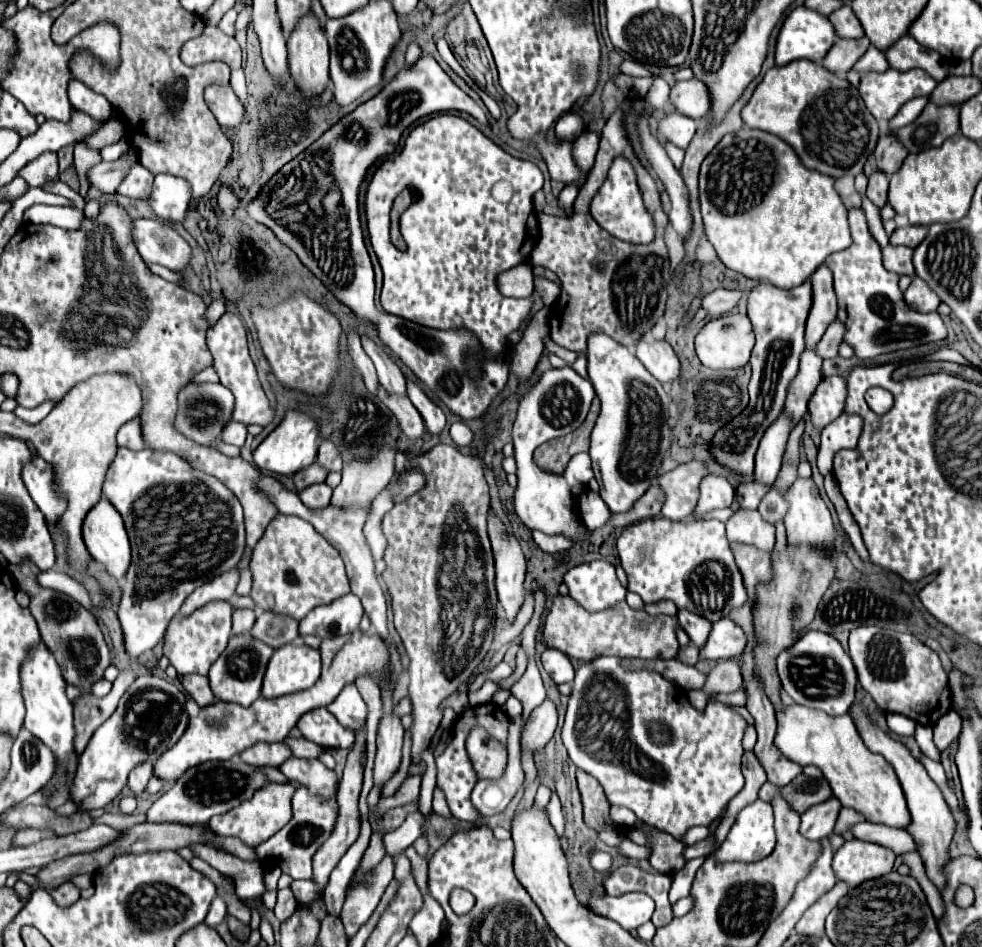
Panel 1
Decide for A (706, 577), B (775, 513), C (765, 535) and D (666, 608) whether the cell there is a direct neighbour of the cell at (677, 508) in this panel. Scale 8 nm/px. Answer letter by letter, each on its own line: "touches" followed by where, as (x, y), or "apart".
A: touches (673, 520)
B: apart
C: apart
D: apart

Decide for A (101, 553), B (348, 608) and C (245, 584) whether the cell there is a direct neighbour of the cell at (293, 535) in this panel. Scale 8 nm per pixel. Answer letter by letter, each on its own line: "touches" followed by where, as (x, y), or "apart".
A: apart
B: touches (323, 604)
C: touches (252, 577)

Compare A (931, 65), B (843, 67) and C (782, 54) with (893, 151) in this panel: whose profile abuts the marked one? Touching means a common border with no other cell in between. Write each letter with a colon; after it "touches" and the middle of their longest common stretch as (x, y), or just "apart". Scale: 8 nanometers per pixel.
A: apart
B: apart
C: apart

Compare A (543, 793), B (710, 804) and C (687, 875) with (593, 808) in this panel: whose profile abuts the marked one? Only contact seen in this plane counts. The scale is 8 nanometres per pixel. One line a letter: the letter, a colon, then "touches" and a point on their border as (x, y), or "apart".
A: apart
B: touches (599, 784)
C: apart

